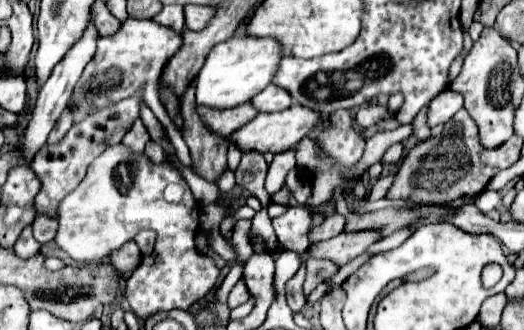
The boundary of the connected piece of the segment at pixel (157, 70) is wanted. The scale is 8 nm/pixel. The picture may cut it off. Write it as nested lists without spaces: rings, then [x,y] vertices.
[[[132,18],[124,20],[122,28],[114,36],[98,38],[96,56],[84,68],[84,74],[78,80],[70,102],[76,110],[76,122],[80,122],[90,108],[102,110],[112,102],[142,92],[146,106],[156,114],[160,124],[164,128],[172,124],[166,108],[158,98],[158,86],[168,60],[180,50],[180,44],[182,44],[182,34],[172,32],[172,28],[164,28],[154,20],[132,20]]]

